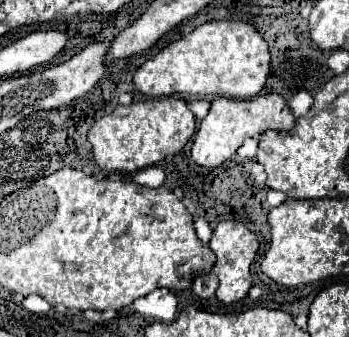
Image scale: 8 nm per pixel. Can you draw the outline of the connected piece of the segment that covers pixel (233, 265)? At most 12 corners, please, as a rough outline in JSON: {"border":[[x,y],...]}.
{"border":[[221,221],[209,241],[217,255],[217,299],[241,301],[259,241],[239,221]]}

